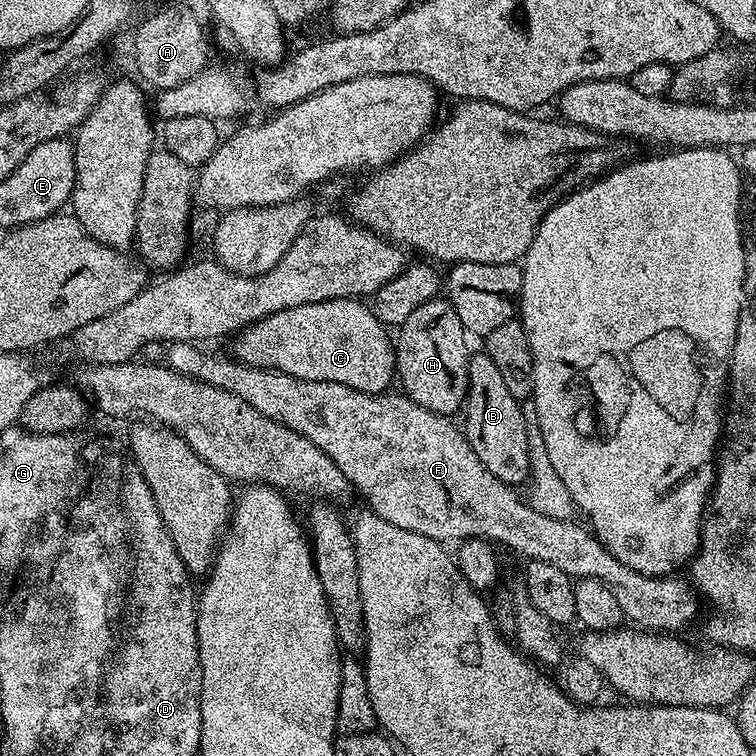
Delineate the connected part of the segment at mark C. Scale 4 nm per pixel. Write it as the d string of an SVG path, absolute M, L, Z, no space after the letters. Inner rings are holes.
M343 296L294 306L290 310L278 310L262 318L257 324L235 333L231 341L231 355L241 364L249 364L252 368L272 368L275 372L285 372L303 380L345 384L359 392L387 393L396 376L394 340L375 311L364 304L367 303L363 299Z

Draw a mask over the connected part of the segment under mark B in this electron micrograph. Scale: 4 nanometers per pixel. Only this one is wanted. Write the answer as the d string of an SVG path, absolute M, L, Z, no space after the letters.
M473 351L468 357L468 398L462 409L462 431L474 454L478 454L482 466L486 466L486 470L490 470L490 474L494 474L494 478L498 478L503 484L513 486L520 486L520 483L523 485L529 479L526 423L520 407L521 401L517 393L509 390L506 378L502 378L502 370L498 370L494 358L490 358L487 351Z

